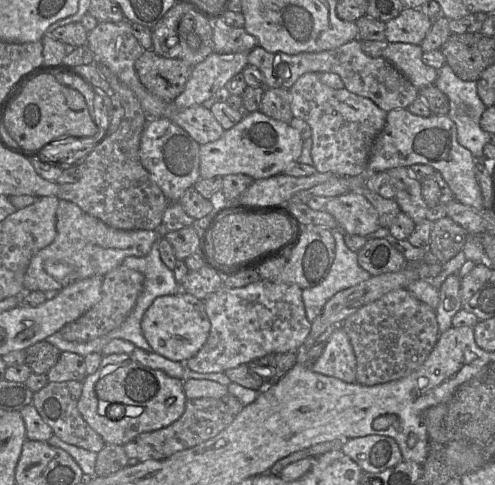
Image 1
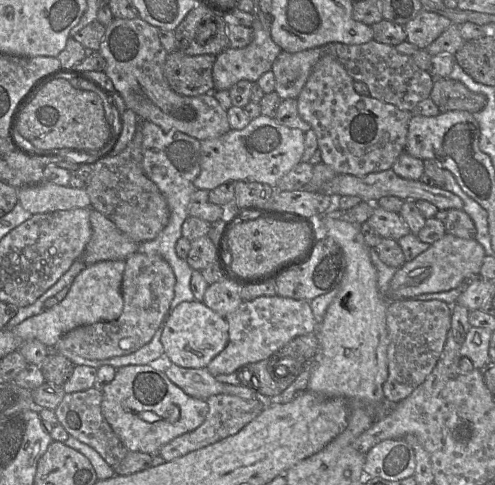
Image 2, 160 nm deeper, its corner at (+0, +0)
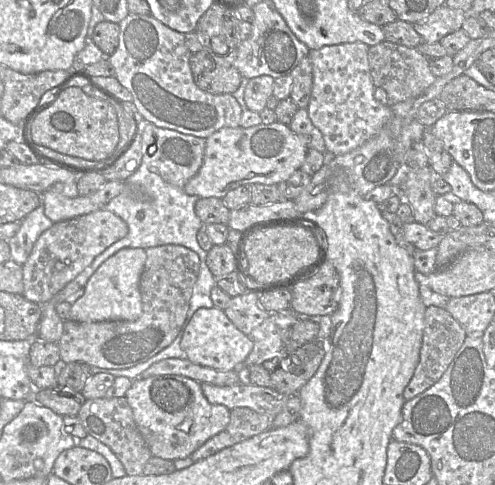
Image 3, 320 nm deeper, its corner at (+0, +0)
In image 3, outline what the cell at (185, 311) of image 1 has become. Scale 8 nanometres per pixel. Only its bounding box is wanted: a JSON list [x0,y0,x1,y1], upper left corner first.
[180,308,253,371]

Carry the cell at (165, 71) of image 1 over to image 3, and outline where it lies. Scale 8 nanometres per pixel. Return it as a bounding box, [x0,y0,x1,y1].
[189,48,242,94]

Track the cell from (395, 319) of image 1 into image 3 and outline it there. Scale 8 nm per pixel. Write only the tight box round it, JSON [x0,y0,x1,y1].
[403,307,467,401]

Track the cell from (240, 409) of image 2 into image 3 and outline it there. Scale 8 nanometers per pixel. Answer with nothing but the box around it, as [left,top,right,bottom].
[189,407,273,462]

